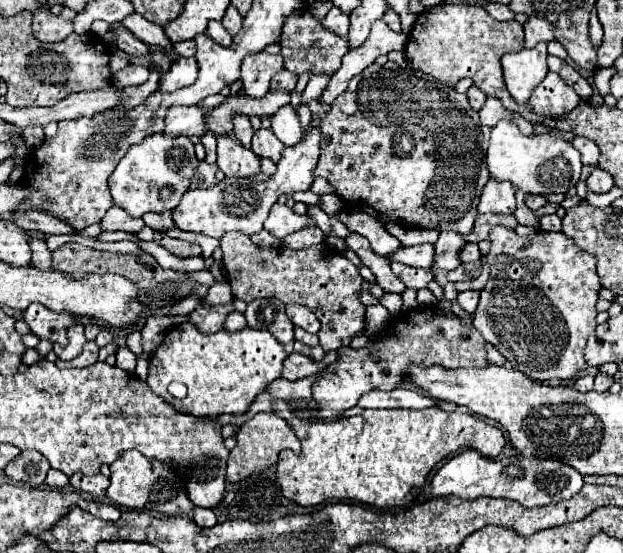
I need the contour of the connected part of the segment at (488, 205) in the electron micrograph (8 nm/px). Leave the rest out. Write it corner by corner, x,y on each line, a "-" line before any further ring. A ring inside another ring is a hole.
490,179
480,195
478,213
514,213
516,211
516,197
512,183
504,181
498,183

